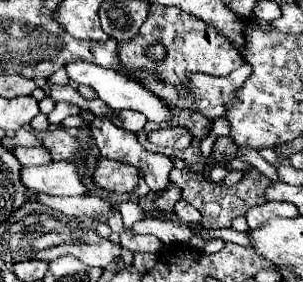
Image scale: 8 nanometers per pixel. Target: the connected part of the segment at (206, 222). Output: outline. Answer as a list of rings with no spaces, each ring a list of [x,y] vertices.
[[[173,168],[171,174],[169,174],[169,180],[181,188],[181,196],[183,200],[187,200],[191,206],[195,206],[203,218],[201,218],[201,226],[203,228],[229,228],[231,226],[231,220],[235,216],[245,216],[245,212],[251,208],[251,206],[257,206],[257,204],[263,204],[265,198],[265,190],[269,188],[269,178],[265,178],[259,170],[247,170],[247,176],[233,188],[225,188],[221,184],[213,184],[209,182],[205,176],[201,174],[195,174],[191,172],[189,168],[183,168],[183,170],[177,170]]]

